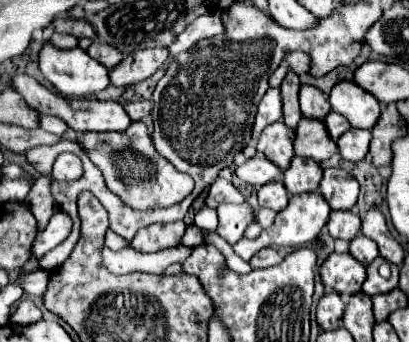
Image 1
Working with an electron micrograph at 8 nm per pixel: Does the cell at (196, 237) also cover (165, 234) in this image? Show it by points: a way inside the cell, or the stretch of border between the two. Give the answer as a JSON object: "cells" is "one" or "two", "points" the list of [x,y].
{"cells":"two","points":[[181,244],[183,234],[186,232],[187,226]]}

